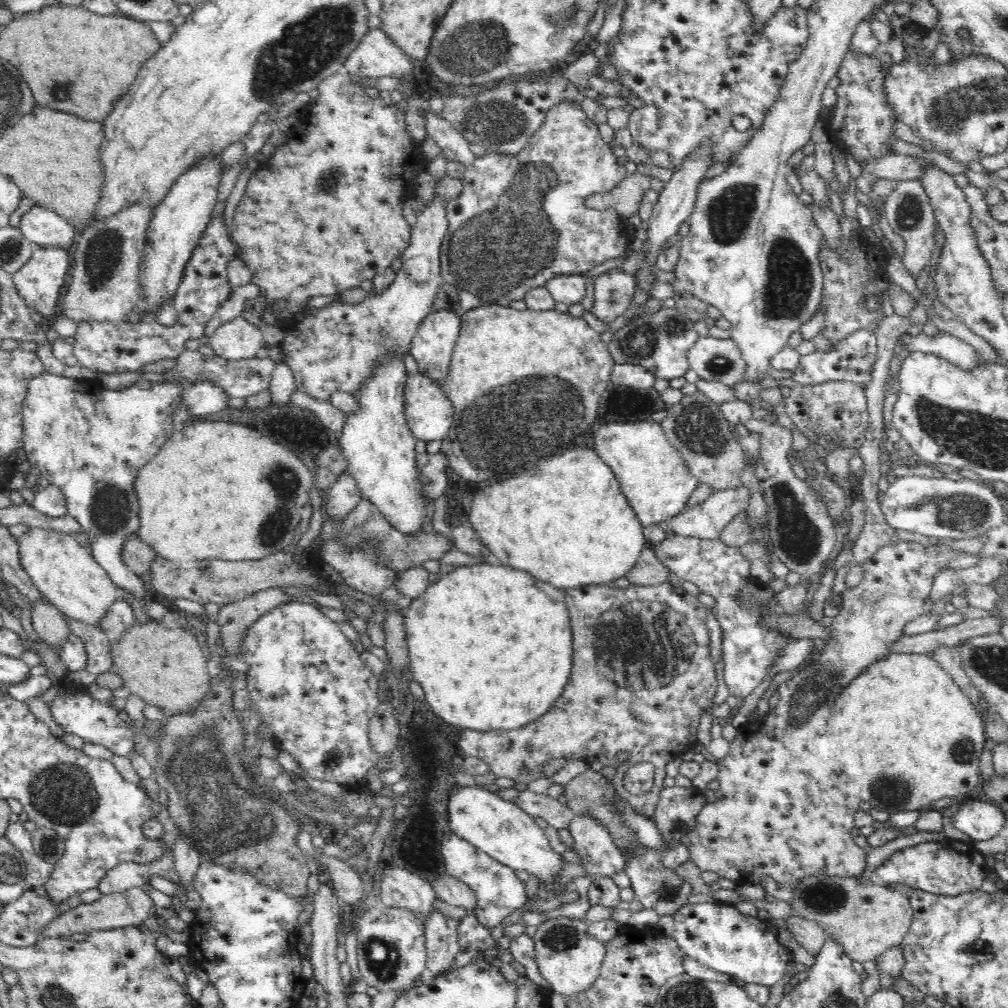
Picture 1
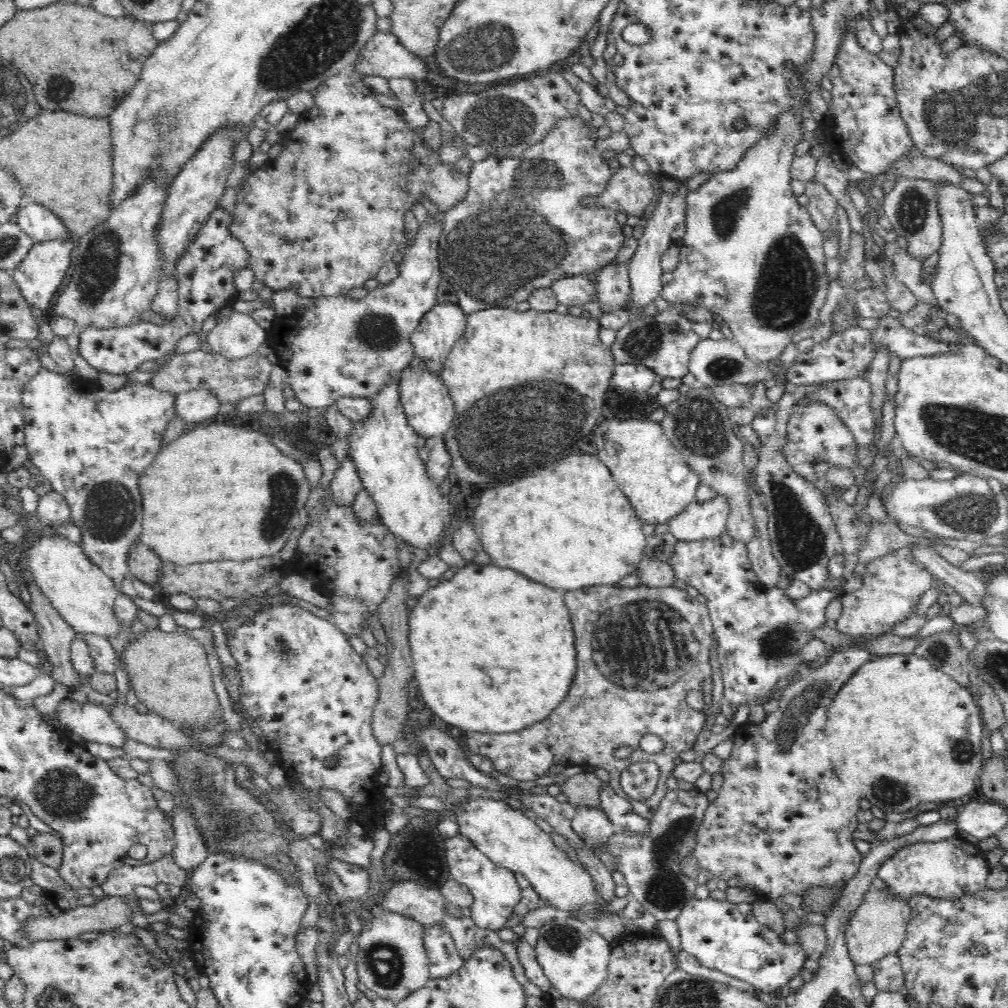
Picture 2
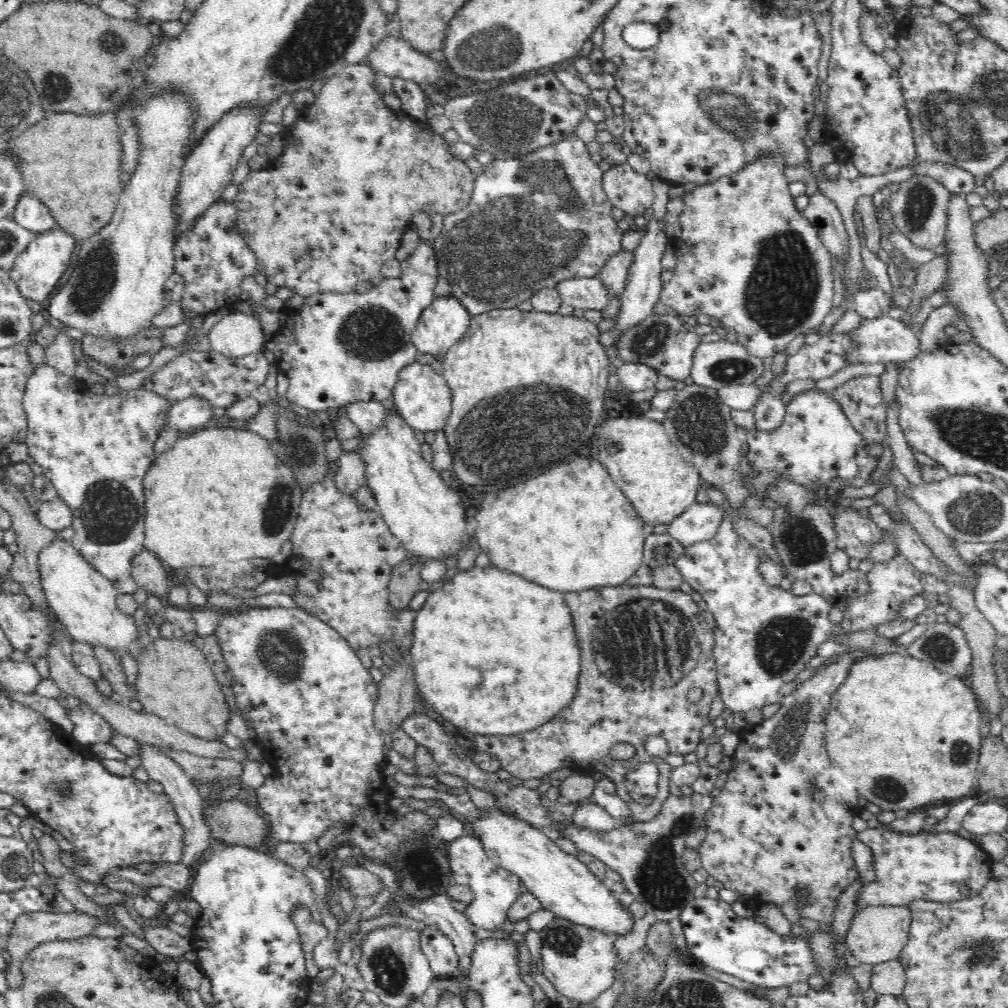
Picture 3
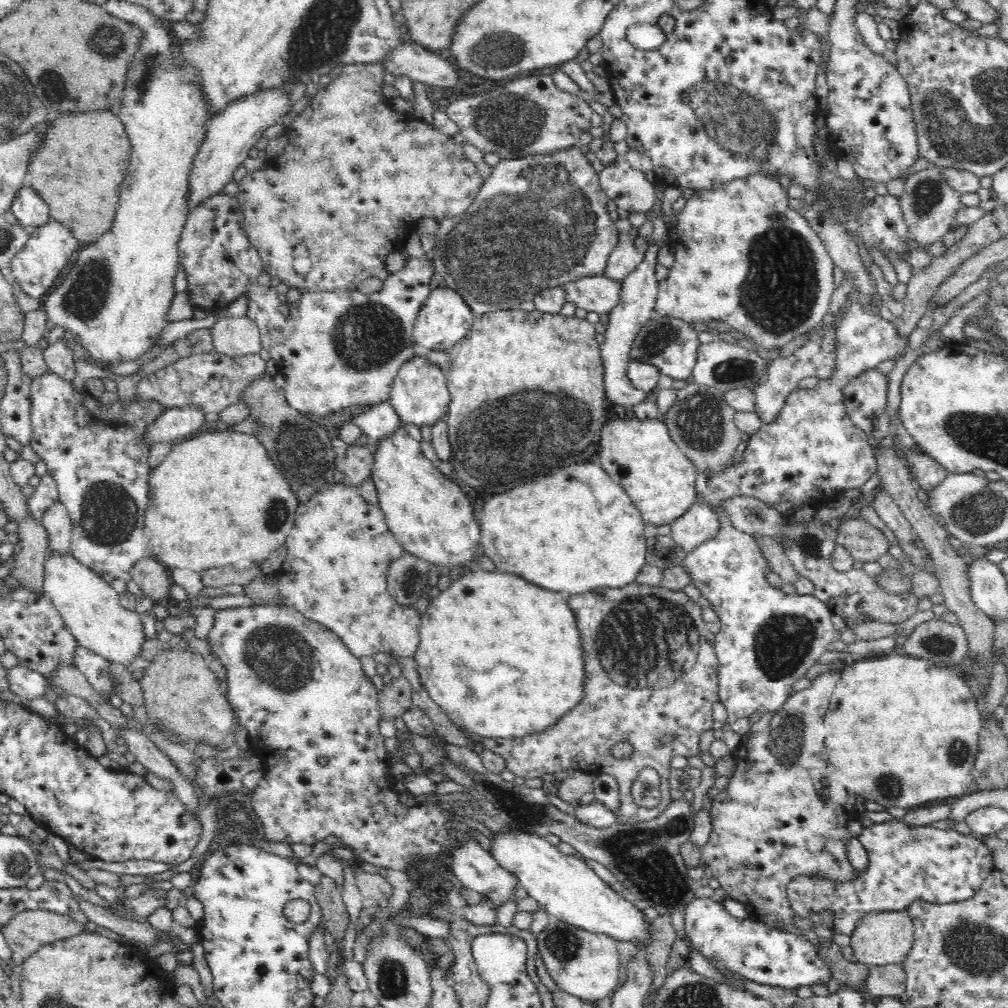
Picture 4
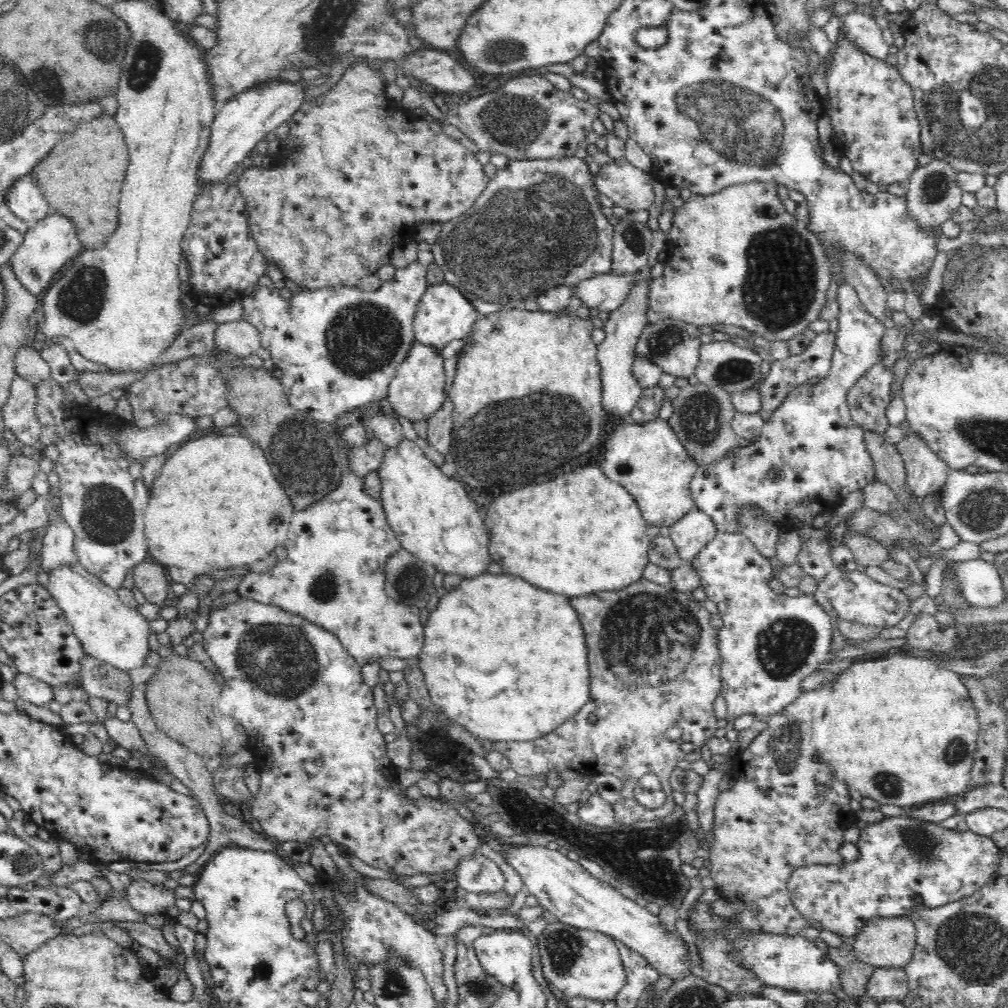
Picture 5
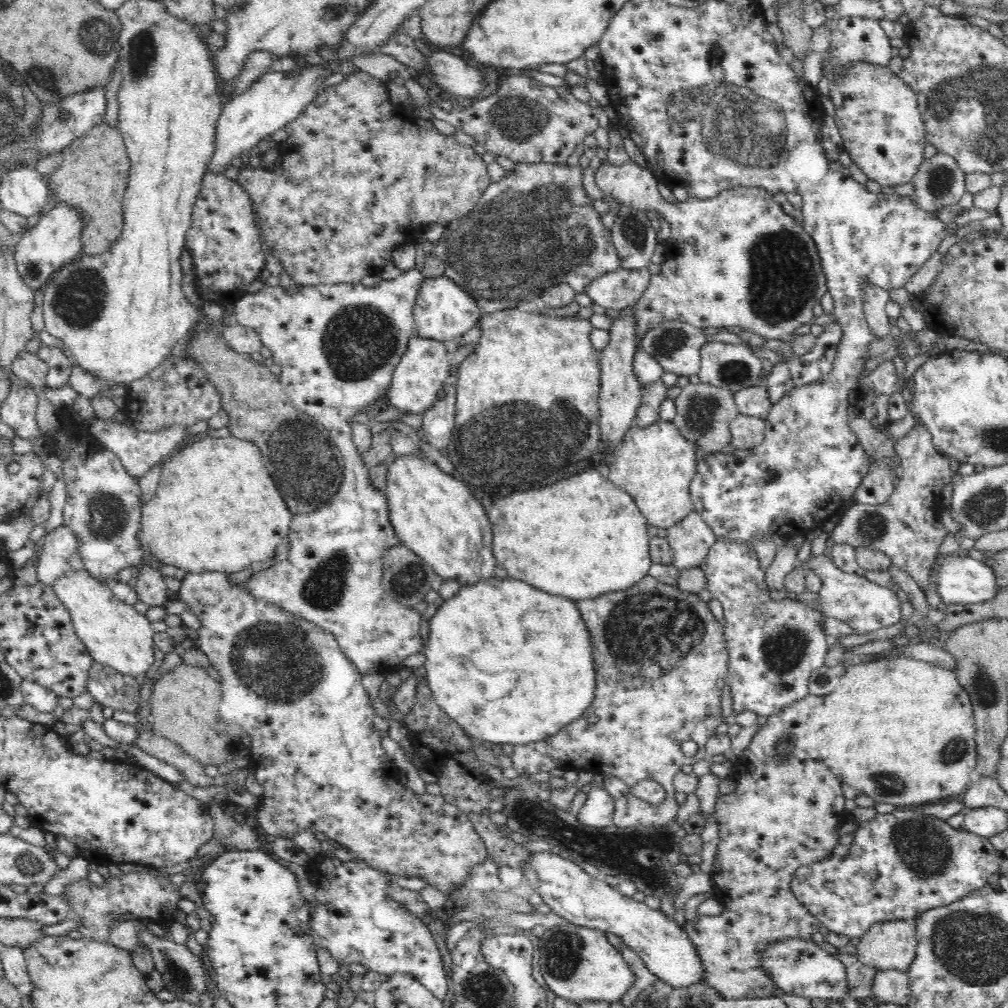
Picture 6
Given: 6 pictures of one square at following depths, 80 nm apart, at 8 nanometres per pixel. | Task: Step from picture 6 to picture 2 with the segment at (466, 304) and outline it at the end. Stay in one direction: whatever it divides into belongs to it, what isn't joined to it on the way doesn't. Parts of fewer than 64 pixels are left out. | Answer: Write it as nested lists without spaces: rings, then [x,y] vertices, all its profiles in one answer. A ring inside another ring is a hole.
[[[437,304],[424,318],[418,329],[412,334],[411,344],[416,358],[422,360],[421,365],[430,373],[441,377],[448,361],[450,350],[457,344],[466,330],[466,316],[458,310],[458,304]]]

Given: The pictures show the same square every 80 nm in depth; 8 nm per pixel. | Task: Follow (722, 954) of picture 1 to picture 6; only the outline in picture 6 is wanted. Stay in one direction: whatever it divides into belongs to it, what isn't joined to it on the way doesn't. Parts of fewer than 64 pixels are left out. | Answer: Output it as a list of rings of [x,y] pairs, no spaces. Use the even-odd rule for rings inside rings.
[[[778,939],[759,951],[759,968],[784,993],[823,1000],[842,1000],[848,996],[845,966],[811,939]]]

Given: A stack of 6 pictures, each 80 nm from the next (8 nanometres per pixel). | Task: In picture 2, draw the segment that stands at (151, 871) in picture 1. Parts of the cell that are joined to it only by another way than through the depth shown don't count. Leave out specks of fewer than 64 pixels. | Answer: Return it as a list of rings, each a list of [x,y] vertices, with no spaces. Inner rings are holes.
[[[166,854],[155,862],[114,868],[101,884],[101,888],[107,896],[130,898],[135,894],[136,886],[154,888],[159,883],[166,883],[182,887],[186,877],[186,871],[176,865],[173,854]]]

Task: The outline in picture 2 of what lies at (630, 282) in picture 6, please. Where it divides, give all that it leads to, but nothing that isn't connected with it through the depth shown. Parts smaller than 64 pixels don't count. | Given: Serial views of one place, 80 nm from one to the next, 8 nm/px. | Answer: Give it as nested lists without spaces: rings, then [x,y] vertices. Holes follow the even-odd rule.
[[[586,275],[559,278],[550,286],[559,304],[566,307],[581,307],[591,300],[597,300],[595,285]]]

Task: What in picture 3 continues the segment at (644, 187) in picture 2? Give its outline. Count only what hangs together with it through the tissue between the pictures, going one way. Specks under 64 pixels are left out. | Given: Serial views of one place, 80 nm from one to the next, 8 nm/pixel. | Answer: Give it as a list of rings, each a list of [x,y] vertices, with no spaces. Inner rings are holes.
[[[628,163],[605,166],[603,189],[607,201],[630,216],[649,215],[653,204],[652,181]]]

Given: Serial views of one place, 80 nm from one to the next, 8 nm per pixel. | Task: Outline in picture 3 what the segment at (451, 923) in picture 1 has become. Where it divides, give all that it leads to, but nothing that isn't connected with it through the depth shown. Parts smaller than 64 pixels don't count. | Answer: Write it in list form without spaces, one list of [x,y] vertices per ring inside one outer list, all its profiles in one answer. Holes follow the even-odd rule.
[[[435,927],[421,930],[421,949],[428,957],[434,978],[446,979],[460,970],[460,959],[452,942]]]

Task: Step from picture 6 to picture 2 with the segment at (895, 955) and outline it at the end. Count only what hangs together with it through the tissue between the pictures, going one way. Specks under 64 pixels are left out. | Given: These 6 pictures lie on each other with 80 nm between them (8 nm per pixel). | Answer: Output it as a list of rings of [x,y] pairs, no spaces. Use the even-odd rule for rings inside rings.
[[[869,890],[863,895],[863,899],[852,914],[846,920],[846,926],[843,928],[847,952],[855,964],[872,964],[880,960],[885,954],[898,952],[903,945],[907,934],[908,924],[911,920],[911,906],[906,898],[897,897],[900,894],[892,894],[889,890]]]

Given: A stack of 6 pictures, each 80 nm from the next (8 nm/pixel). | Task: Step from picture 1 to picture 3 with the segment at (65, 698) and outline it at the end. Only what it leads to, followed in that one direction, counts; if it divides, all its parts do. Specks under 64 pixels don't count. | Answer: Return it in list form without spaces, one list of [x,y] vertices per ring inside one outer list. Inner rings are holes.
[[[81,702],[77,707],[65,710],[65,713],[73,724],[72,735],[81,745],[112,742],[112,738],[116,738],[116,730],[112,724],[88,703]]]

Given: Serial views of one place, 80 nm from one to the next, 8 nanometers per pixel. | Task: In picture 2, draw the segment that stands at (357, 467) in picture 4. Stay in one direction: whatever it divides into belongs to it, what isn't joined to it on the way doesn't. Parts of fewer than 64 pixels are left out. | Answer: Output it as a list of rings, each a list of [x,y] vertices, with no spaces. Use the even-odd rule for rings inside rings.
[[[347,457],[344,464],[335,472],[328,489],[331,501],[336,506],[352,506],[354,504],[356,496],[363,490],[363,486],[350,457]]]

